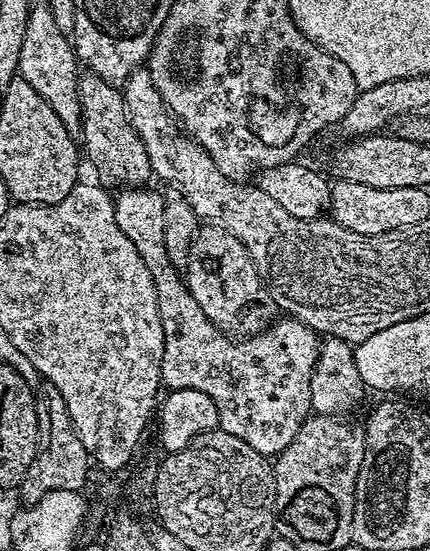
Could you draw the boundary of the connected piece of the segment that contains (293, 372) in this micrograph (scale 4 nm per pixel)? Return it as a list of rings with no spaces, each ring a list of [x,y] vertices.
[[[125,187],[118,193],[121,194],[116,194],[113,203],[115,207],[115,223],[119,223],[119,231],[123,231],[123,235],[127,235],[127,239],[131,239],[131,243],[135,243],[135,251],[139,251],[139,259],[143,259],[143,263],[147,263],[147,271],[151,271],[151,279],[155,279],[155,295],[159,303],[159,319],[163,323],[163,335],[165,336],[165,342],[163,343],[163,363],[161,364],[162,386],[166,390],[194,389],[195,391],[203,391],[203,395],[208,395],[211,398],[211,403],[215,403],[215,411],[219,411],[217,424],[223,431],[227,431],[227,435],[235,435],[235,439],[243,439],[243,443],[248,443],[250,447],[255,447],[255,451],[259,451],[264,457],[270,459],[276,458],[278,453],[285,450],[287,443],[291,443],[291,439],[295,439],[295,434],[299,432],[299,427],[303,427],[303,423],[311,415],[313,408],[313,404],[311,403],[311,371],[317,362],[319,334],[311,327],[304,325],[303,322],[296,321],[295,318],[288,315],[274,320],[269,328],[263,330],[261,333],[256,333],[254,337],[244,339],[234,339],[228,333],[217,329],[215,323],[211,323],[211,319],[207,319],[207,315],[203,315],[203,307],[199,307],[199,303],[195,303],[195,295],[191,295],[189,286],[185,284],[184,276],[179,272],[178,266],[171,263],[171,259],[167,255],[167,247],[163,239],[164,196],[160,192],[156,193],[153,187]]]

